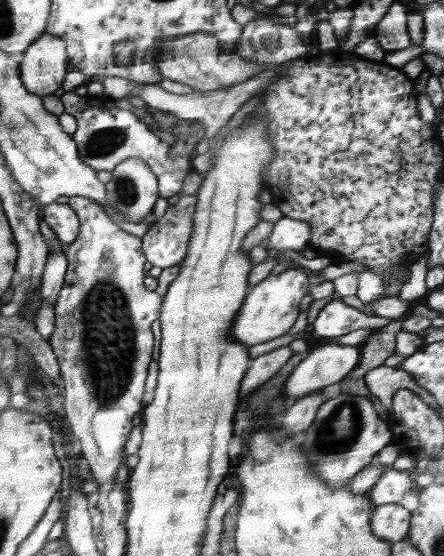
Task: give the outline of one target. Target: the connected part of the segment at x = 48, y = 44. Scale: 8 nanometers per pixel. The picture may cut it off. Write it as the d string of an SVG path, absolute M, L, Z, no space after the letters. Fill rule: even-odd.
M47 32L21 58L26 87L43 98L54 94L64 82L70 61L65 40Z

